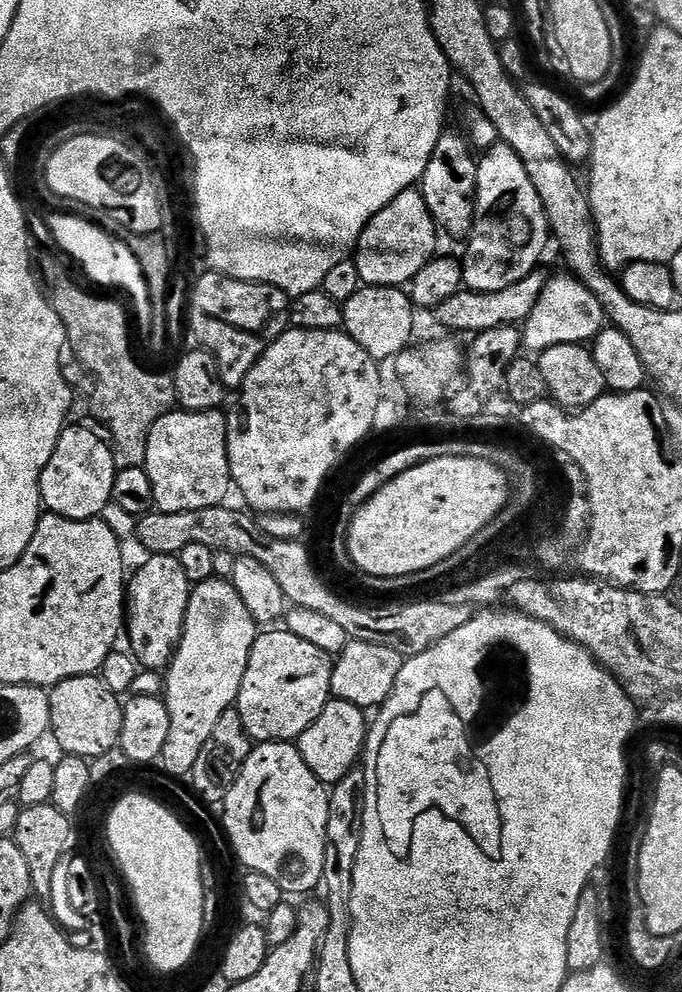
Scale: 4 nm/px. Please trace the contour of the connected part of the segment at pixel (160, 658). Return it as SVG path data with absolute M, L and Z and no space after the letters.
M149 555L147 559L148 561L137 570L136 577L133 580L131 577L126 588L126 640L128 636L129 642L132 643L131 651L145 669L164 670L172 663L172 657L180 647L193 585L186 578L176 556Z

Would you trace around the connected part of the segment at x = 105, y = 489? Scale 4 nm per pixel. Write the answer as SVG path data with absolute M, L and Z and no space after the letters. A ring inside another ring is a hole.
M67 425L59 436L58 446L51 455L40 479L40 497L43 507L51 514L71 520L90 520L99 517L108 503L111 503L114 478L117 468L111 445L92 430L84 426Z

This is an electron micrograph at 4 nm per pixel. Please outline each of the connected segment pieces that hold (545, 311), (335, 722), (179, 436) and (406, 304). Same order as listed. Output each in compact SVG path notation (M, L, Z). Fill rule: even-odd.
M571 274L556 276L547 281L527 320L522 325L522 344L533 354L545 352L559 344L584 344L596 339L605 327L606 317L602 302L590 292L588 287Z
M335 698L329 700L326 710L299 738L298 747L306 766L326 786L335 786L346 778L353 768L361 763L366 751L370 720L365 709L354 706L350 702L342 702Z
M173 410L167 412L158 422L154 422L146 446L146 458L143 468L148 471L150 482L154 486L156 508L161 512L178 514L190 510L218 508L225 503L228 491L233 491L232 471L228 457L228 430L230 420L223 416L223 411L189 412Z
M362 286L354 298L343 301L343 306L343 331L354 338L354 342L358 342L358 346L362 346L362 350L366 350L366 354L370 354L373 360L391 361L413 343L412 327L416 324L416 312L407 291L399 287Z

